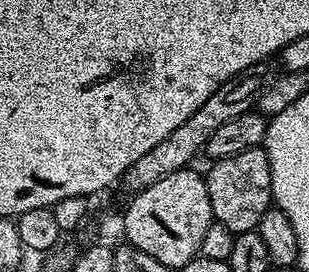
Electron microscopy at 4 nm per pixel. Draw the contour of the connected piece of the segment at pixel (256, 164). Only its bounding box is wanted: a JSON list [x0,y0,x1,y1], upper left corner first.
[204,147,272,233]

